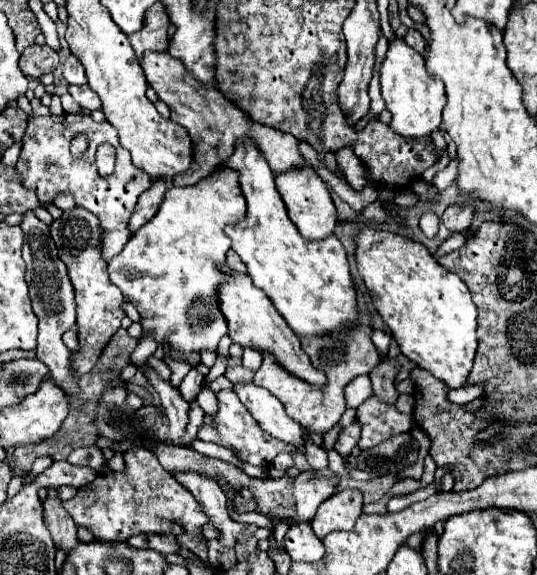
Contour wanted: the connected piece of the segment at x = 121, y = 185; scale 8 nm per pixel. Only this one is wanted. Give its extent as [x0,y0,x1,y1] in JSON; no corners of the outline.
[16,114,150,260]

